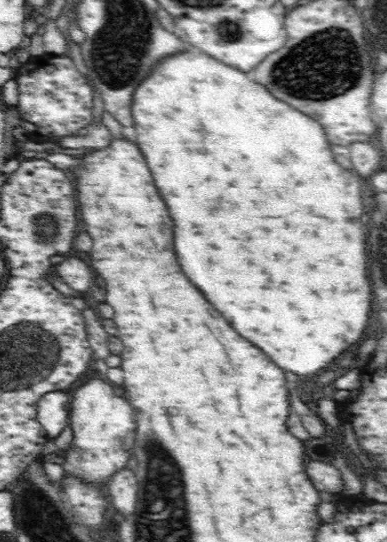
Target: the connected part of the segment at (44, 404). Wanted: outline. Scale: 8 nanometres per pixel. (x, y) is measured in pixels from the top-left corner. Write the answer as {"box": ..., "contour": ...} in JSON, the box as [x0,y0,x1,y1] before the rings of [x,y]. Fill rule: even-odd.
{"box":[36,392,69,439],"contour":[[[47,392],[36,404],[37,421],[39,421],[51,439],[57,438],[69,427],[69,395],[67,392]]]}

